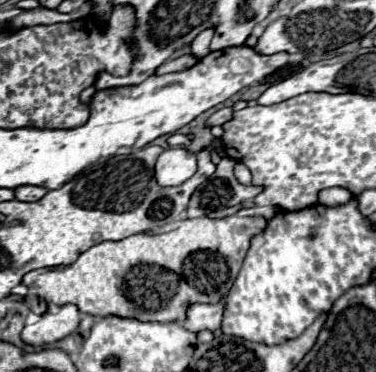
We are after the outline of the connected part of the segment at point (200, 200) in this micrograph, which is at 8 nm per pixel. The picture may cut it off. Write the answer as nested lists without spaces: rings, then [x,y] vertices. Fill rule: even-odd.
[[[223,156],[217,164],[217,170],[193,192],[189,206],[187,206],[187,218],[201,216],[201,210],[215,210],[221,206],[237,206],[245,200],[255,198],[263,186],[243,186],[233,176],[235,160],[229,156]]]

